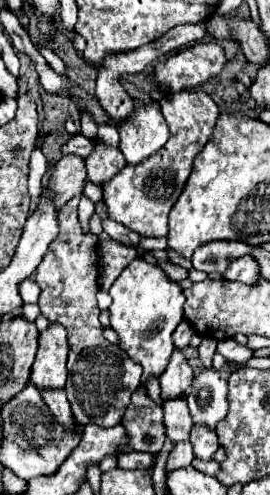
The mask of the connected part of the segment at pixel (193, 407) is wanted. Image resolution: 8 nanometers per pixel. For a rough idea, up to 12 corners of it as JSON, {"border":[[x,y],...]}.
{"border":[[202,369],[186,397],[194,423],[214,431],[228,413],[224,371]]}

